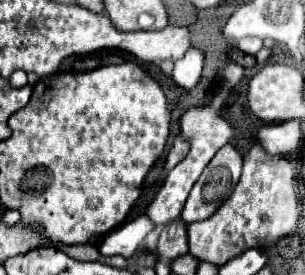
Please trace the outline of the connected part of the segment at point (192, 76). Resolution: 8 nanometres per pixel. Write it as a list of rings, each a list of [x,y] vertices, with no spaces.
[[[190,48],[182,60],[178,60],[174,64],[174,70],[172,70],[172,80],[182,86],[182,88],[194,88],[200,80],[200,74],[202,74],[202,66],[204,66],[204,54],[200,50],[194,50]]]

